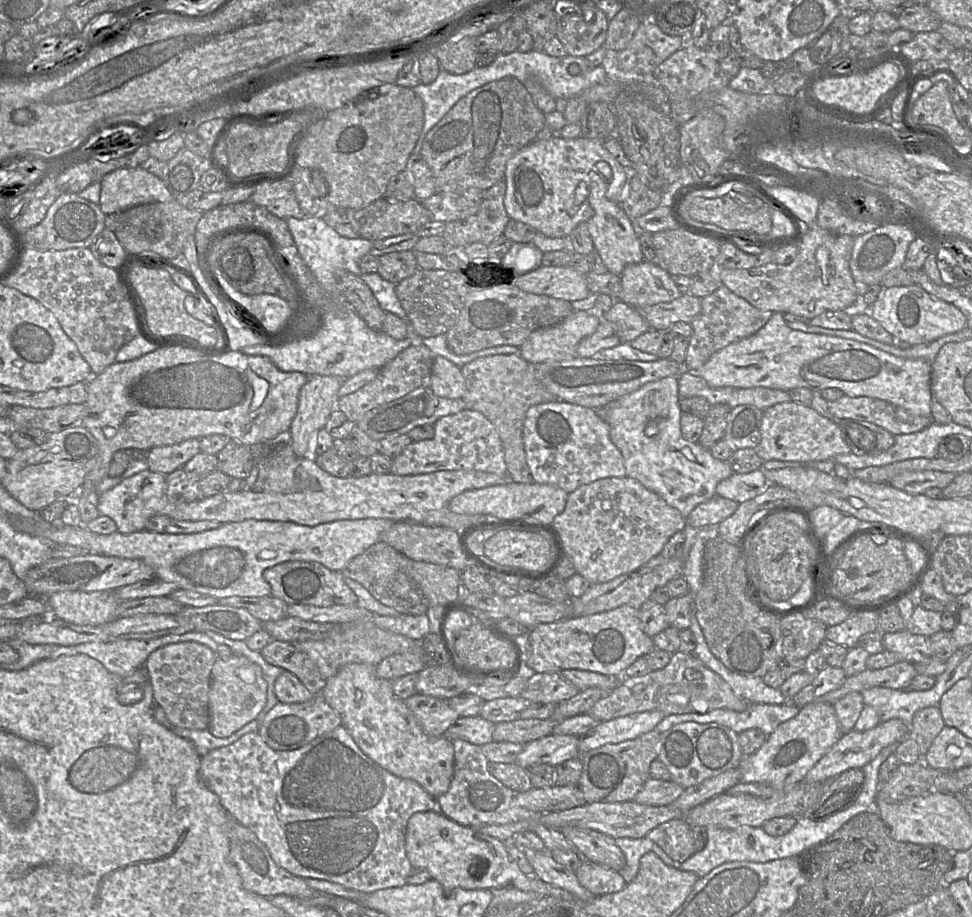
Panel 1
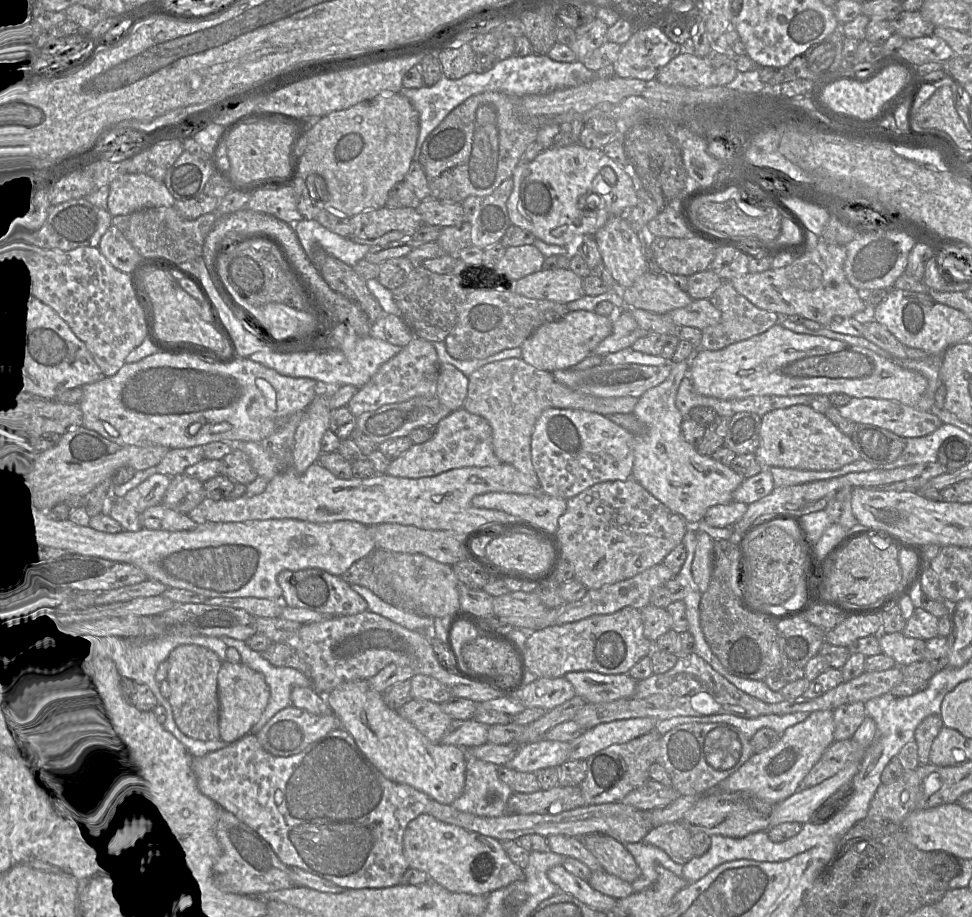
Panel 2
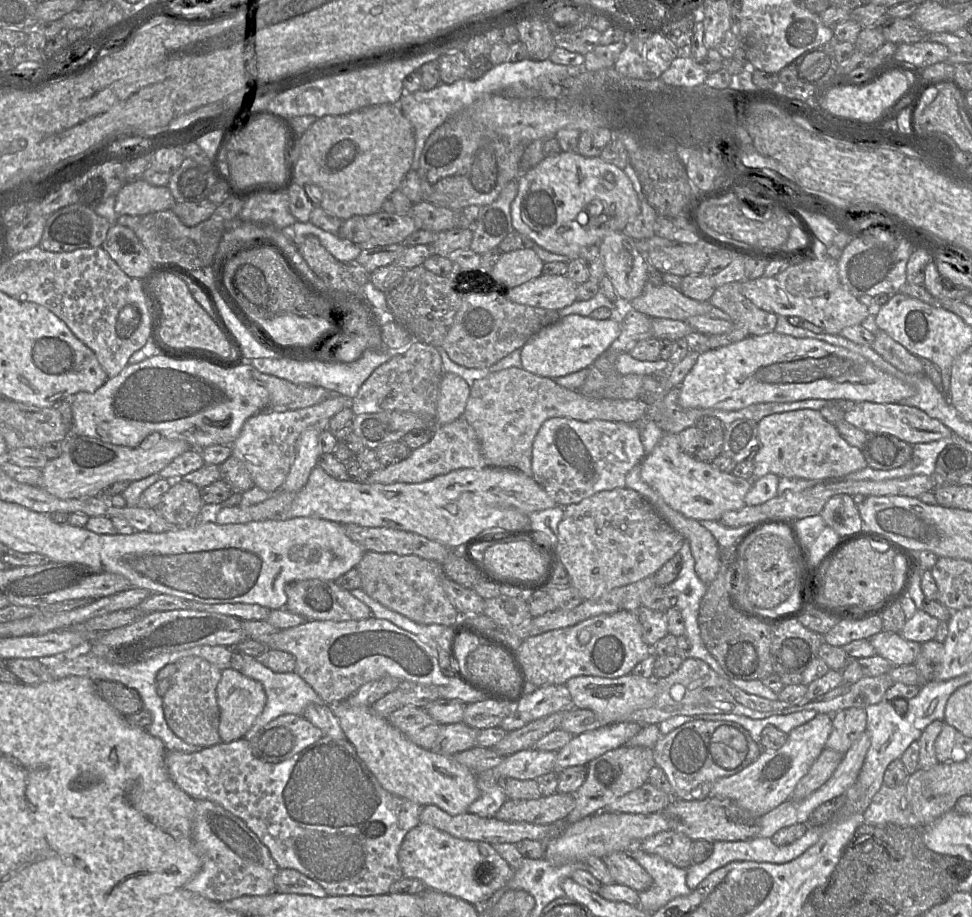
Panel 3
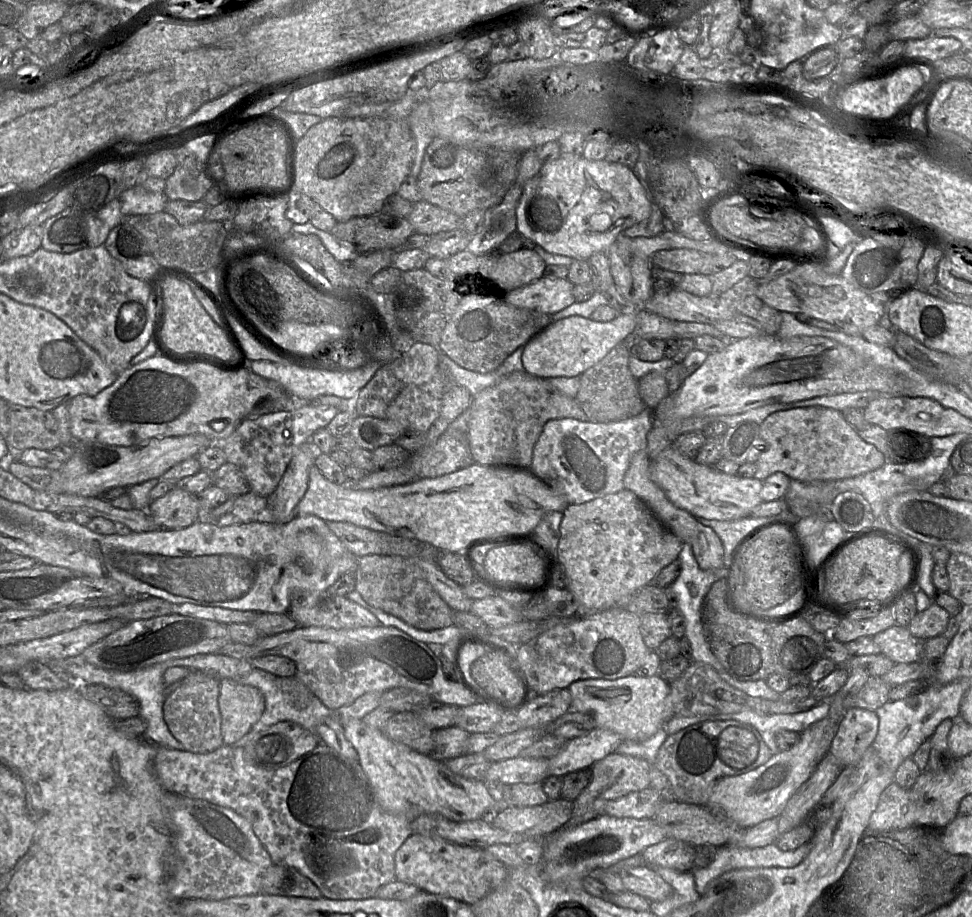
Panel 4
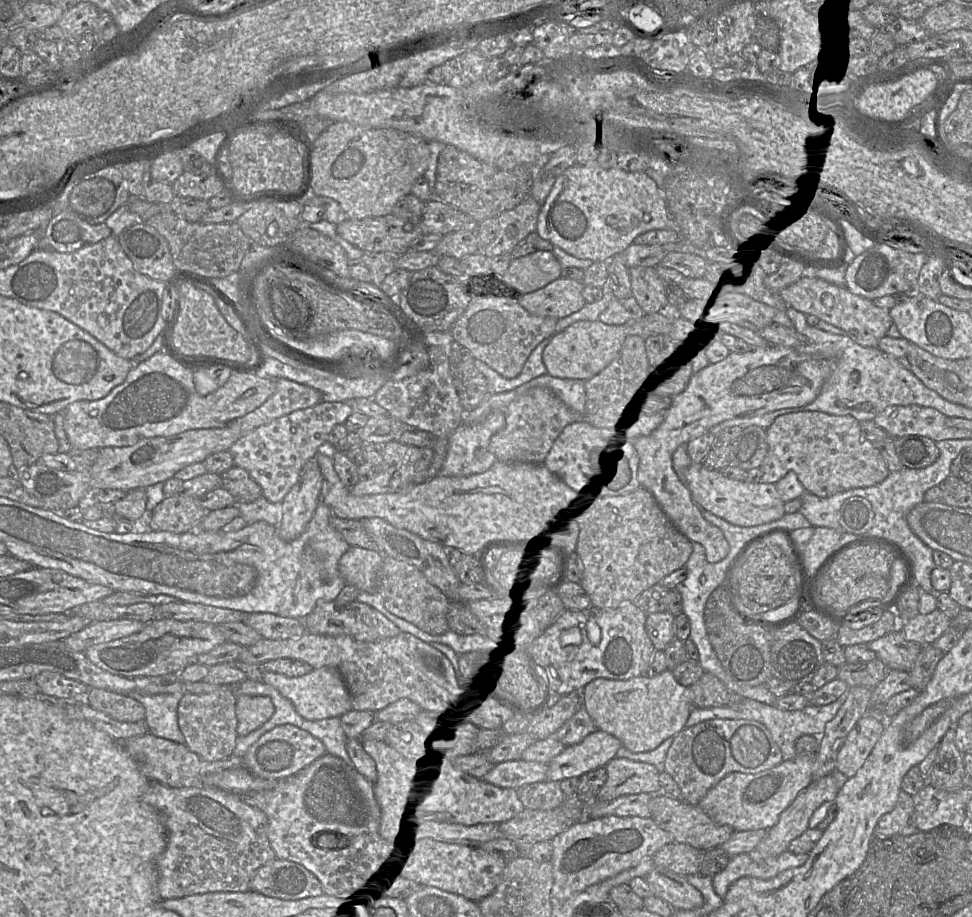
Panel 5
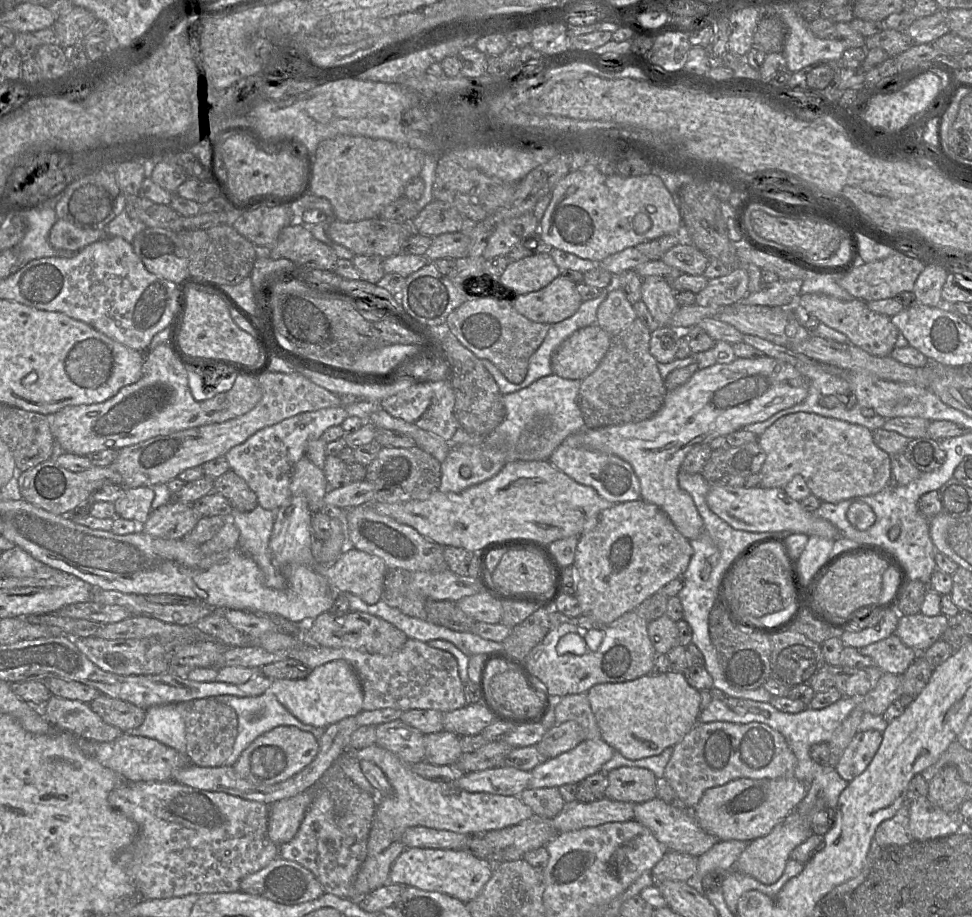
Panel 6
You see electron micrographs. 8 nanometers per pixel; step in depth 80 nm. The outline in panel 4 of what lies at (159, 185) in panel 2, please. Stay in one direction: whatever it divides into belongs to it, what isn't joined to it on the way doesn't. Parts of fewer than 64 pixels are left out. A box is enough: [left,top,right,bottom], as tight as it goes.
[118,185,168,215]

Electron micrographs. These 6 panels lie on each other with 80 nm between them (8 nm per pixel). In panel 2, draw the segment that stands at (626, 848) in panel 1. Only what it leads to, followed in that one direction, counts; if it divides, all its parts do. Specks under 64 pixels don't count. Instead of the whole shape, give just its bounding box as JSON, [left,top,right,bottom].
[624,843,683,892]

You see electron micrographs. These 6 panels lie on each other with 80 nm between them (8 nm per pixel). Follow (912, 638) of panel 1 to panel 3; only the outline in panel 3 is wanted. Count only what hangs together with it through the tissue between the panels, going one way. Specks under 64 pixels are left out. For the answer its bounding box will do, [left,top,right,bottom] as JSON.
[870,631,922,666]

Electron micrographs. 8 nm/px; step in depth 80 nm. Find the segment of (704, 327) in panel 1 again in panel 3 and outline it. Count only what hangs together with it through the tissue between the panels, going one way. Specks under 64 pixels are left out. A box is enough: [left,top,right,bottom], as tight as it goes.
[709,282,778,349]

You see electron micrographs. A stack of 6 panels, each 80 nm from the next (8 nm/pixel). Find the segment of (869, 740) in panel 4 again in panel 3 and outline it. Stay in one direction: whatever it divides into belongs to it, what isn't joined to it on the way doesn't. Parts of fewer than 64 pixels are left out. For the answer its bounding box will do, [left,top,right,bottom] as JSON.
[826,708,867,755]

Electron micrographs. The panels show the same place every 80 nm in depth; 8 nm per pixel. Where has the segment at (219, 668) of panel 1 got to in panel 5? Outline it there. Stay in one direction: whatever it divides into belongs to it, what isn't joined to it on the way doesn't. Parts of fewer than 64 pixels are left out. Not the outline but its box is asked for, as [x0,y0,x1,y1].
[236,695,274,736]

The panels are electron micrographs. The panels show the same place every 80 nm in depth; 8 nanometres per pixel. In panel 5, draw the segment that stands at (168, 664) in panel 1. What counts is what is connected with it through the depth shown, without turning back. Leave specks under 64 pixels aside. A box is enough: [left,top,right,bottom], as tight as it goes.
[177,686,238,761]

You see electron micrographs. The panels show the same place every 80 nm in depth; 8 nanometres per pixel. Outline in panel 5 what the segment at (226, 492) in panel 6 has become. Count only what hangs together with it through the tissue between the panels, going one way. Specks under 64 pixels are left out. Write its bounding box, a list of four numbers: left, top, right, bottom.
[221,466,262,503]

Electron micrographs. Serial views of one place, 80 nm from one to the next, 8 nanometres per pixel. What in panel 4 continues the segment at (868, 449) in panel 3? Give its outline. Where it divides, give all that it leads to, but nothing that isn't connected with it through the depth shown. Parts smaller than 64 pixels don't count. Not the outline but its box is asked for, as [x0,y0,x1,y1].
[888,429,932,464]

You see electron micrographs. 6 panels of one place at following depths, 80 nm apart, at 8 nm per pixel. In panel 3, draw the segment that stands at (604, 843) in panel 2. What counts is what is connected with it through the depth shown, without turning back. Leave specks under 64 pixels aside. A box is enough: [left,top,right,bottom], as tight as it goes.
[602,852,652,893]

